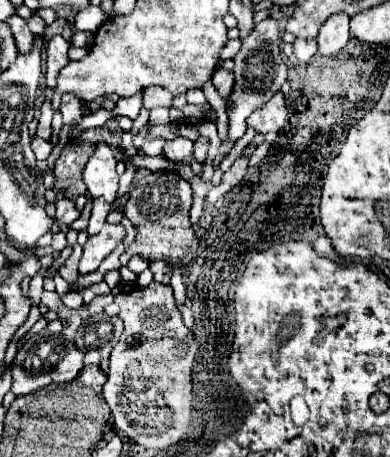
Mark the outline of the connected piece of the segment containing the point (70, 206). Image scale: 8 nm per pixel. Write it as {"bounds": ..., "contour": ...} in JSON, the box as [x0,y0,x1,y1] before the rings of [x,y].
{"bounds":[55,200,79,228],"contour":[[[57,200],[55,202],[55,206],[57,206],[57,214],[55,214],[55,218],[57,218],[57,222],[65,228],[65,226],[71,226],[77,218],[79,218],[79,210],[75,208],[75,204],[71,202],[71,200]]]}

